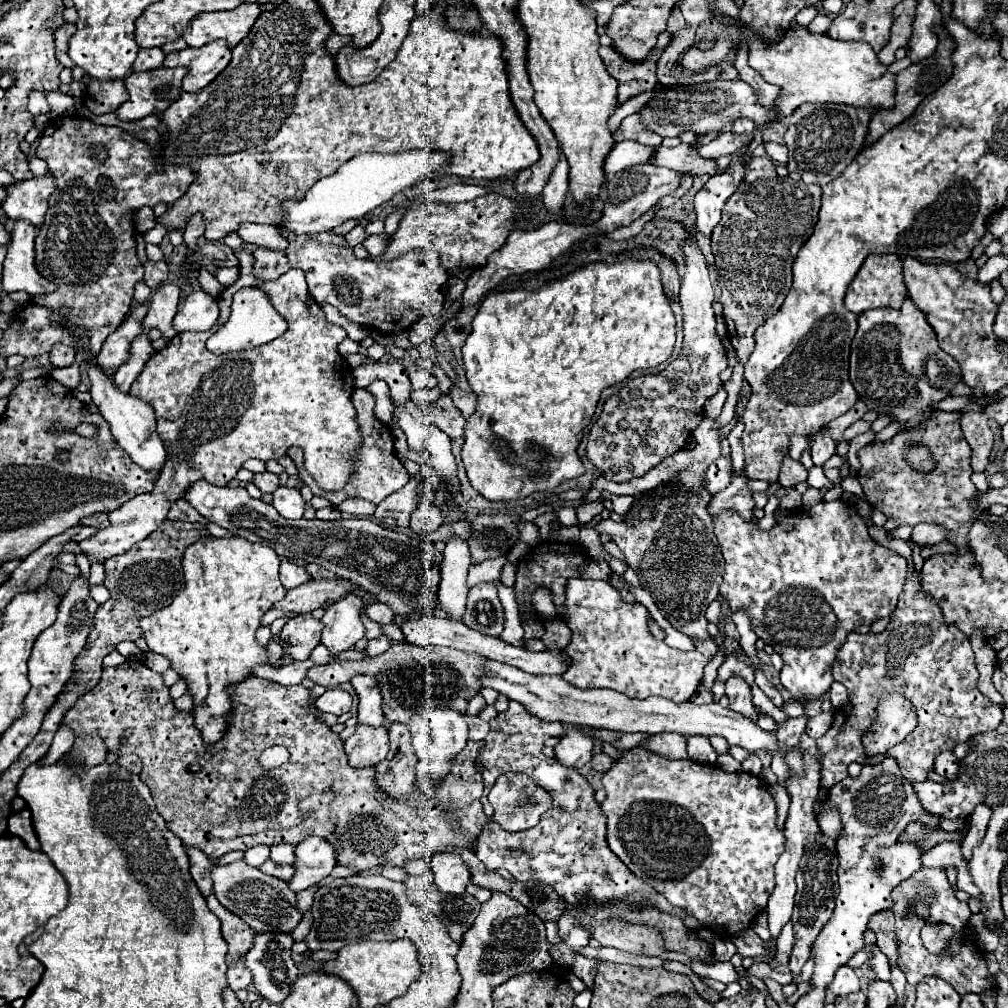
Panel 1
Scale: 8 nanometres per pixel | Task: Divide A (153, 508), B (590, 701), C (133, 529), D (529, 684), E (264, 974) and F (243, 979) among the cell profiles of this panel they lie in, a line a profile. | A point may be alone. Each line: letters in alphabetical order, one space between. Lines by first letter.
A C
B D
E
F

